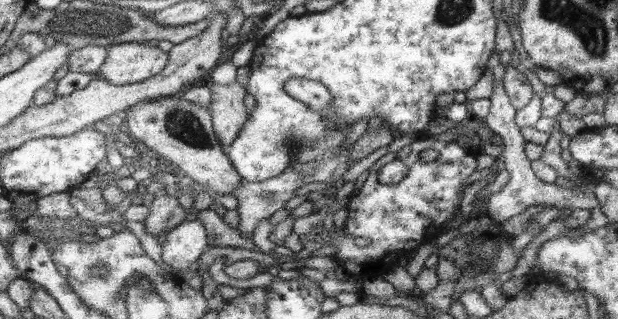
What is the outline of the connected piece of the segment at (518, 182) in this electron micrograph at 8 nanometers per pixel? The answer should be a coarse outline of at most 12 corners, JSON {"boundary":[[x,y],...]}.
{"boundary":[[494,80],[484,126],[510,178],[484,213],[503,222],[535,205],[600,210],[594,193],[541,181],[525,155],[516,107]]}

